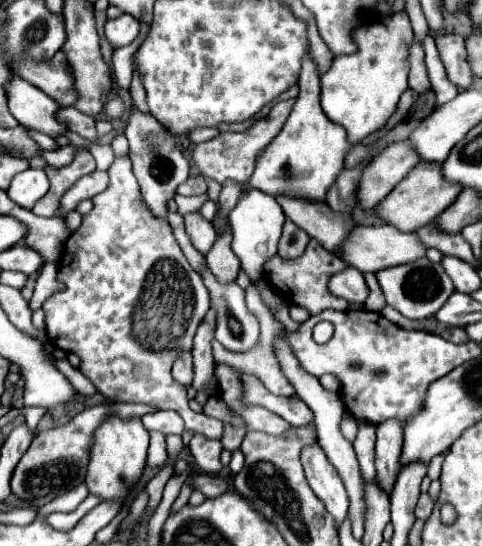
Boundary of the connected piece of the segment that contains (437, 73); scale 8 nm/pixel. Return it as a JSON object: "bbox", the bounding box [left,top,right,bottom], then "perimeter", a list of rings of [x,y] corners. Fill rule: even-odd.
{"bbox":[421,35,459,105],"perimeter":[[[425,35],[425,39],[421,43],[425,49],[425,63],[427,63],[427,71],[429,71],[429,81],[431,81],[435,95],[437,95],[437,105],[447,103],[459,93],[459,89],[455,85],[451,85],[451,81],[447,79],[447,73],[445,73],[445,67],[441,63],[439,51],[435,47],[433,35]]]}

